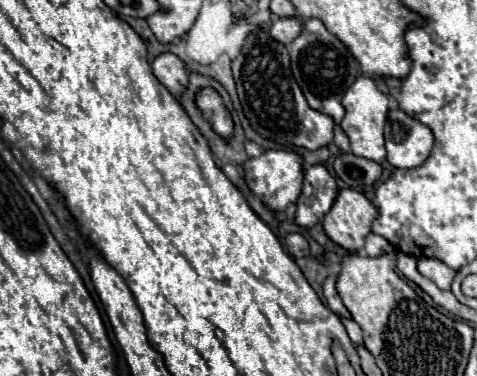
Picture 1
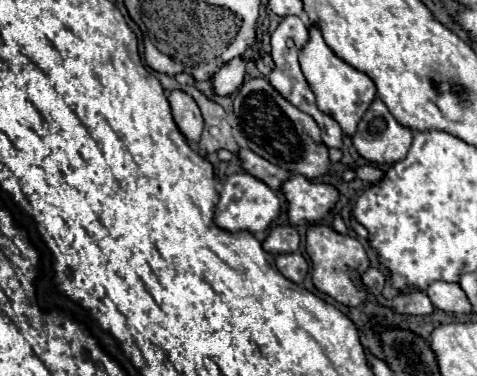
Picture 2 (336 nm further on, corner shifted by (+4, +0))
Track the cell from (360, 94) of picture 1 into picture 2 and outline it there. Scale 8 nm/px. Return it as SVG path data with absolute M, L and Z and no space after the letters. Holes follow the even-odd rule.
M310 26L310 40L304 46L304 52L300 52L300 66L302 66L302 72L304 72L312 92L316 94L318 108L340 124L344 136L352 138L356 134L356 126L358 126L362 114L368 110L368 106L376 98L374 82L364 72L360 72L360 70L352 68L350 64L346 64L344 60L340 60L326 46L320 30L314 26Z

